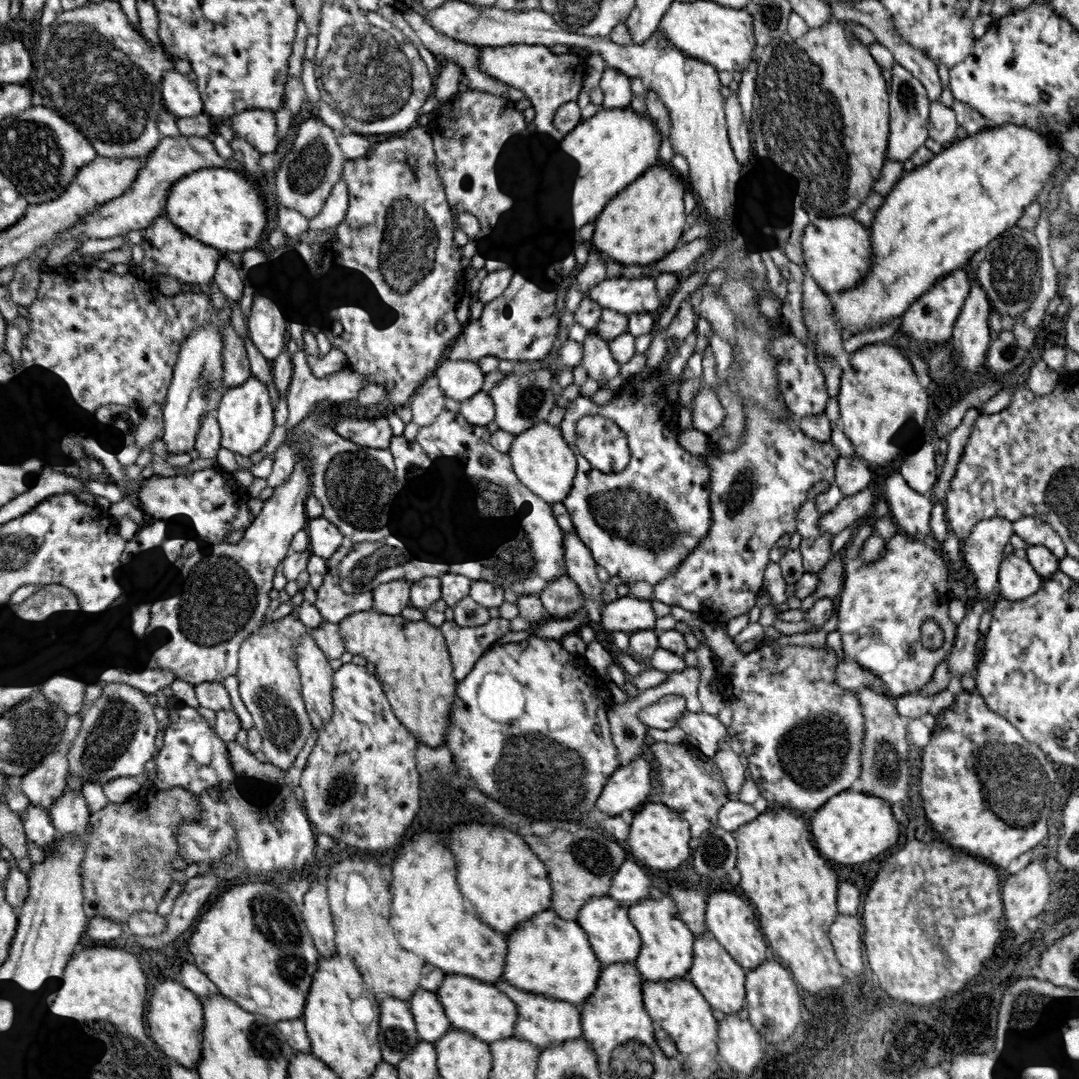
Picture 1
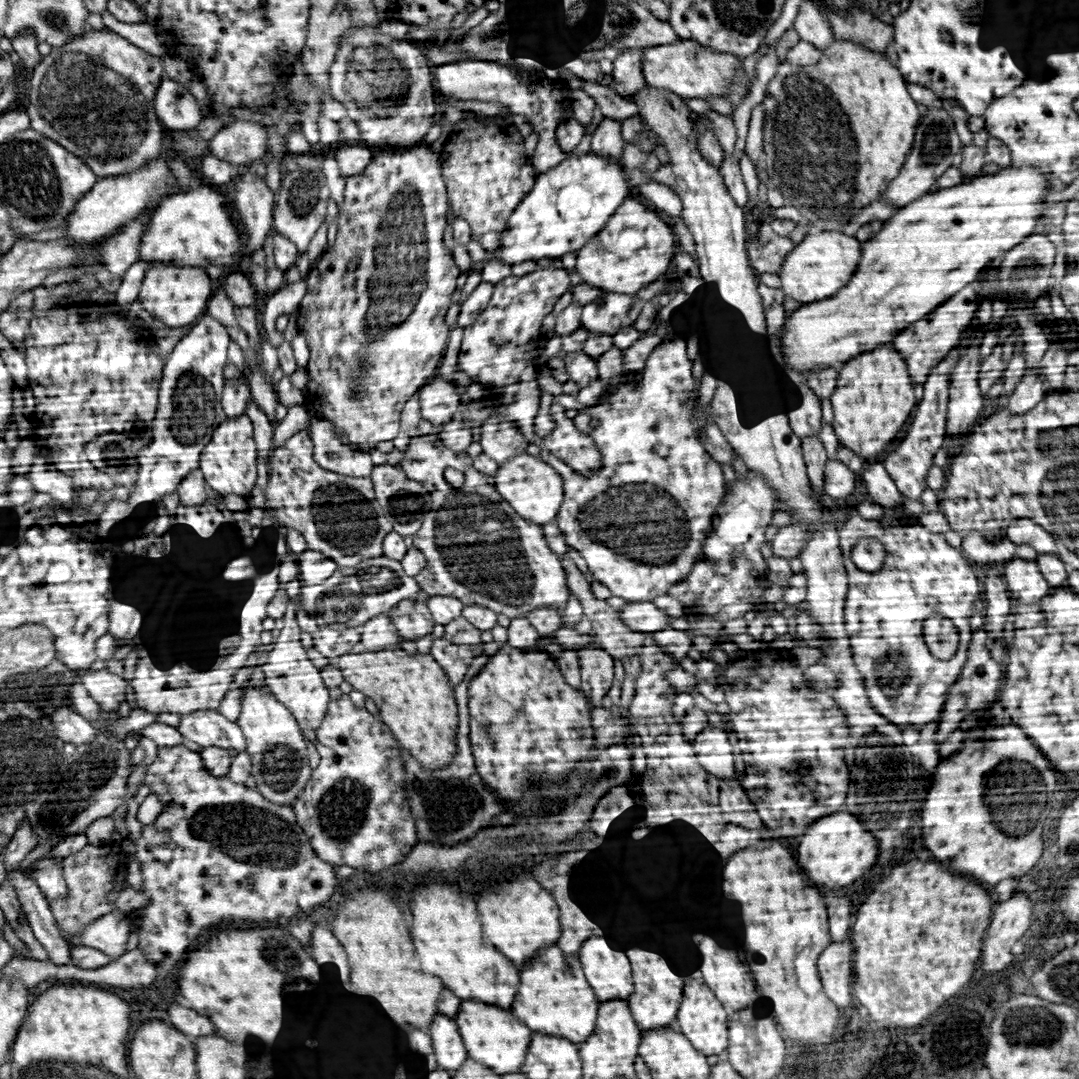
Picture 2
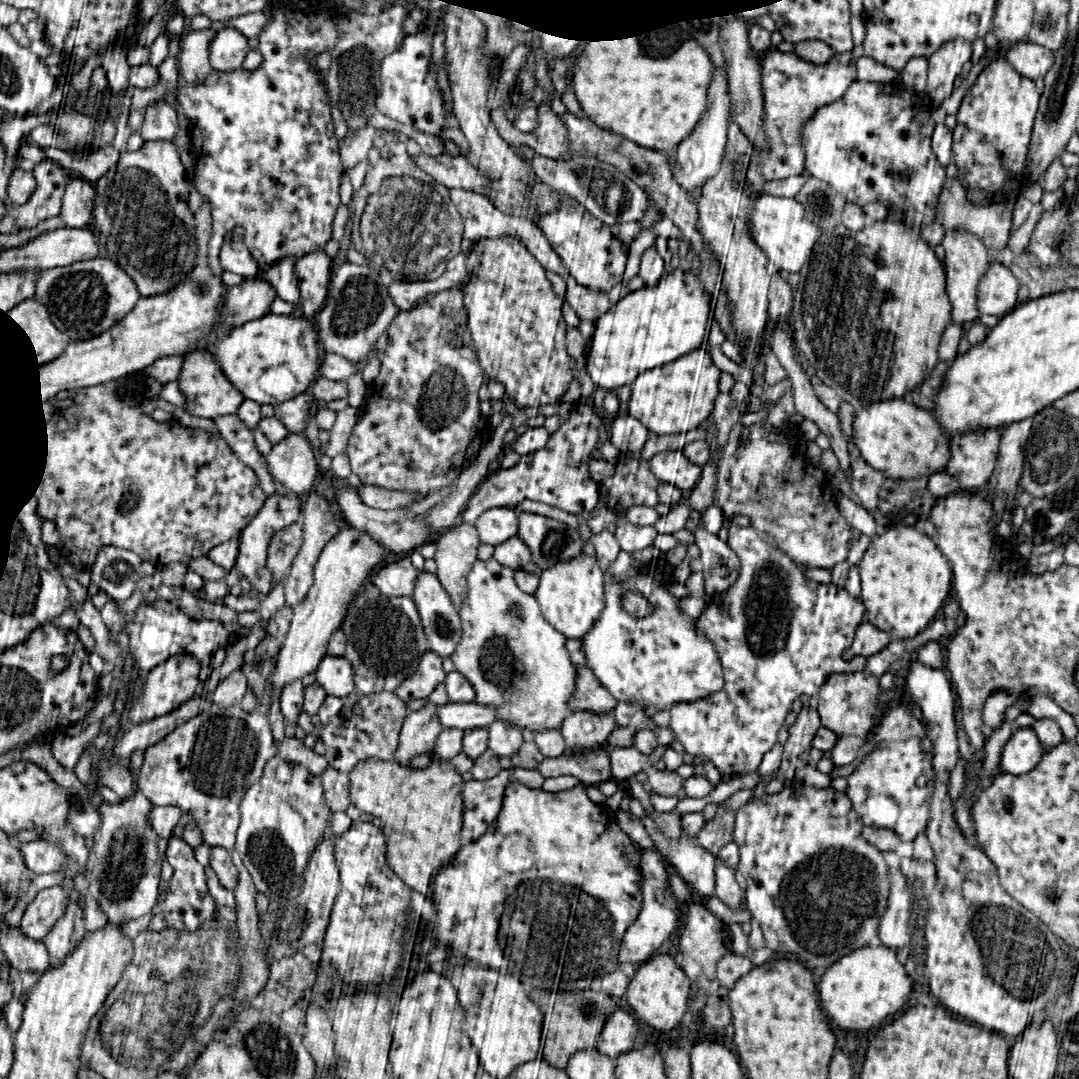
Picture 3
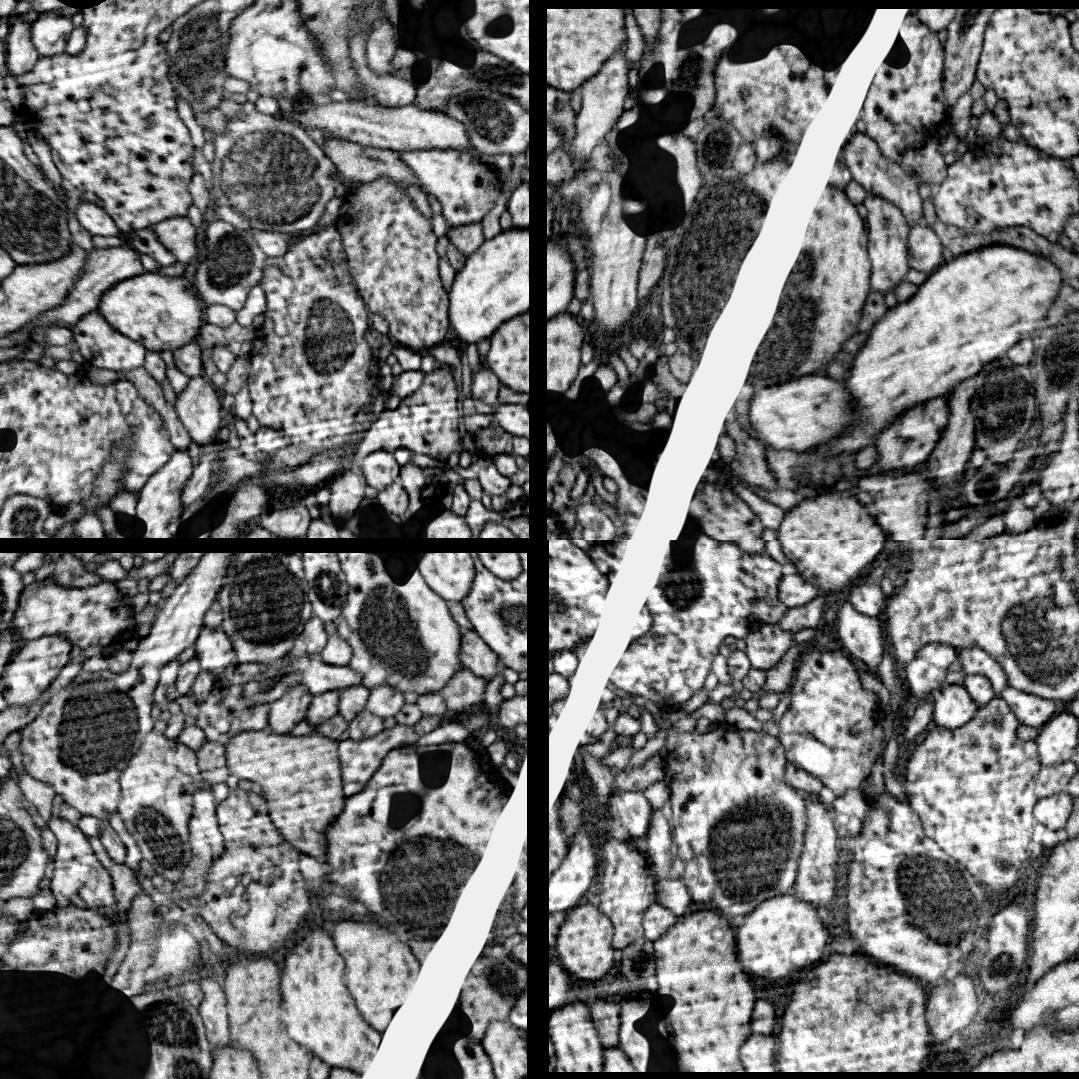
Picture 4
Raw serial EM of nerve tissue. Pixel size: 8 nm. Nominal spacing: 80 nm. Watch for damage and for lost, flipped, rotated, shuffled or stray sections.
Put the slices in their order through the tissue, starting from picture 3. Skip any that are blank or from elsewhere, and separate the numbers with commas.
3, 4, 1, 2

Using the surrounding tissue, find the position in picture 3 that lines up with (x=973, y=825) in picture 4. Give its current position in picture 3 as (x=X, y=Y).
(x=1049, y=874)

